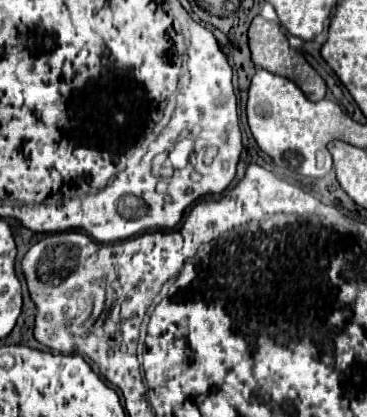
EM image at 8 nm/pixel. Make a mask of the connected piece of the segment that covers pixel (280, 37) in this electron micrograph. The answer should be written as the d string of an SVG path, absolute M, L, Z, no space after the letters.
M255 16L249 26L247 38L249 38L249 48L251 48L251 60L257 68L263 68L263 70L269 70L273 74L281 74L281 76L293 80L309 100L323 100L325 90L327 90L325 80L309 66L309 62L305 60L305 56L299 50L289 46L287 36L283 32L279 32L277 22L269 22L261 16Z

